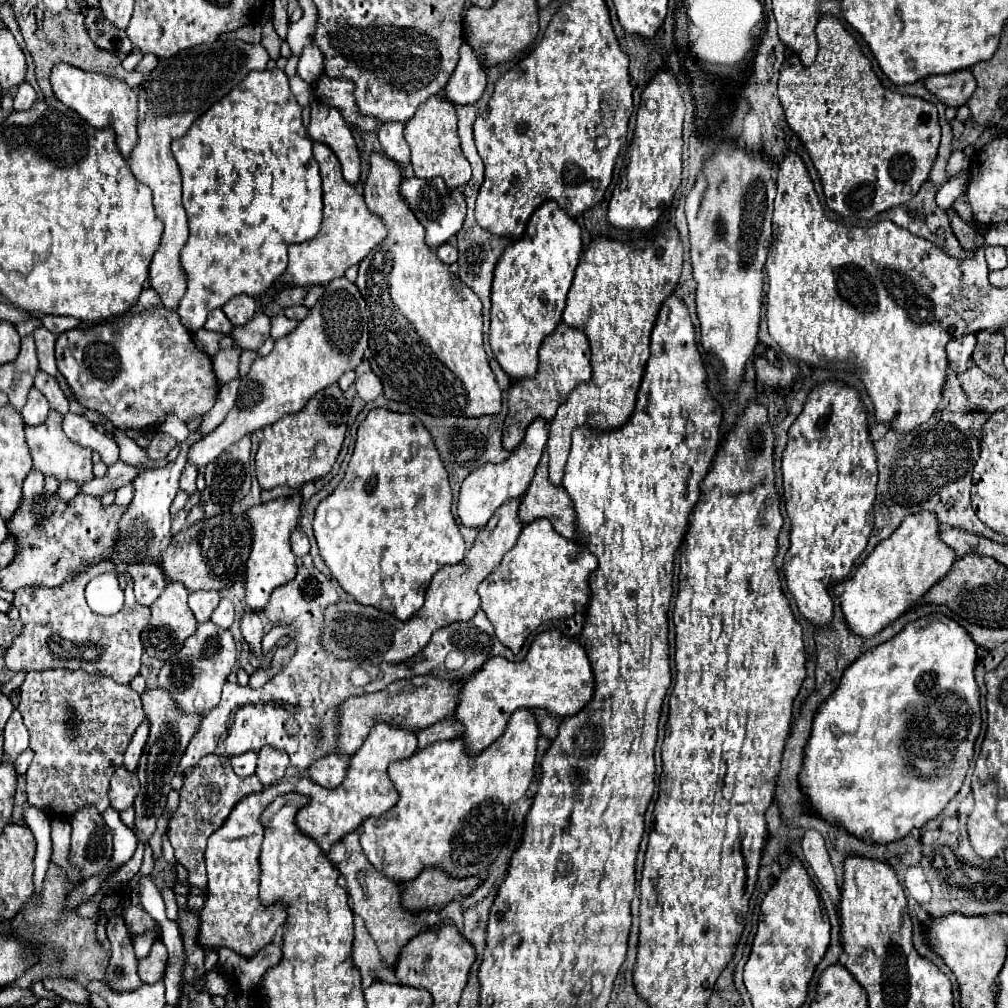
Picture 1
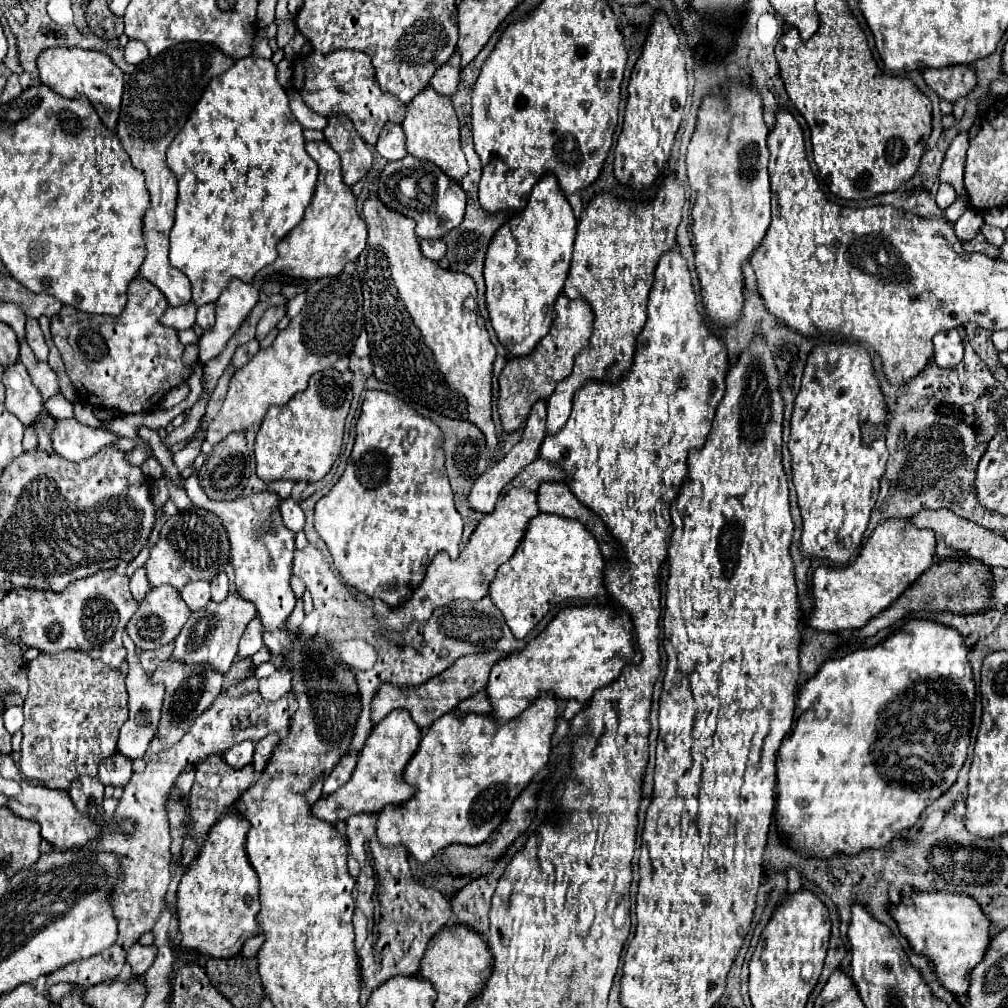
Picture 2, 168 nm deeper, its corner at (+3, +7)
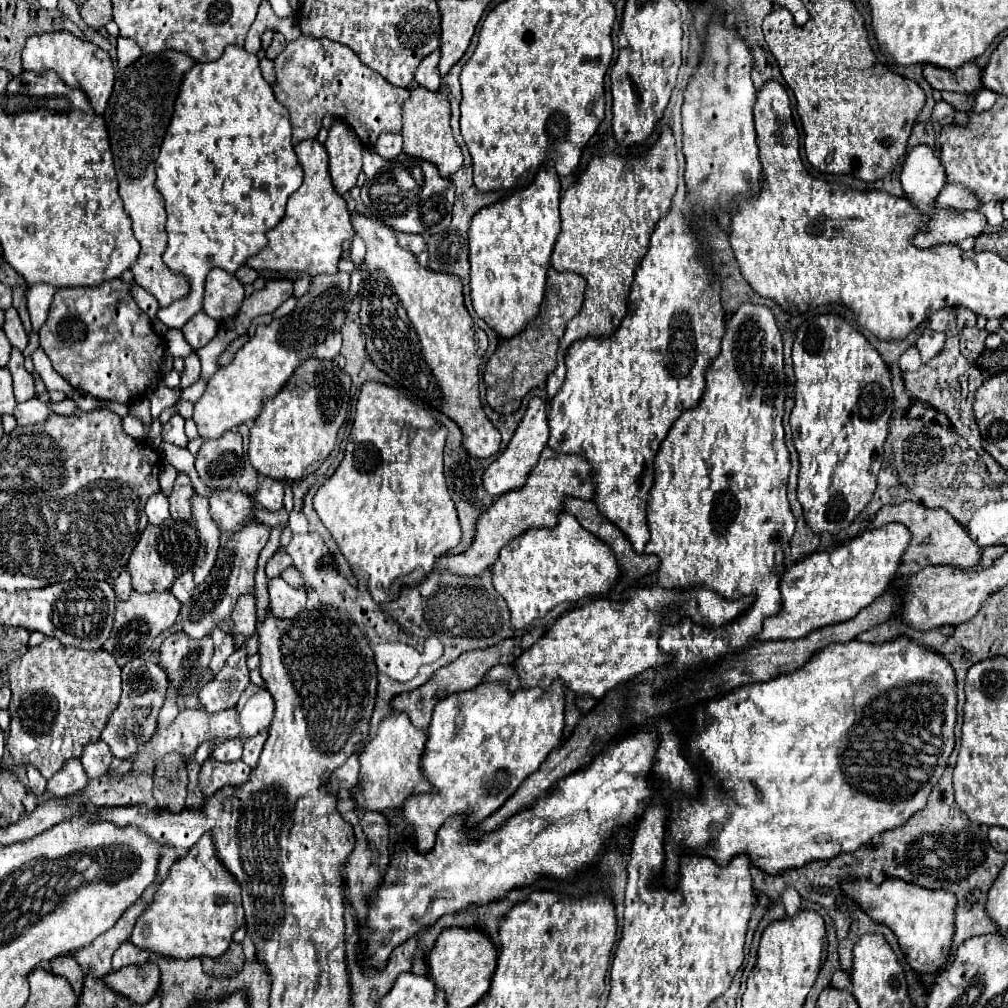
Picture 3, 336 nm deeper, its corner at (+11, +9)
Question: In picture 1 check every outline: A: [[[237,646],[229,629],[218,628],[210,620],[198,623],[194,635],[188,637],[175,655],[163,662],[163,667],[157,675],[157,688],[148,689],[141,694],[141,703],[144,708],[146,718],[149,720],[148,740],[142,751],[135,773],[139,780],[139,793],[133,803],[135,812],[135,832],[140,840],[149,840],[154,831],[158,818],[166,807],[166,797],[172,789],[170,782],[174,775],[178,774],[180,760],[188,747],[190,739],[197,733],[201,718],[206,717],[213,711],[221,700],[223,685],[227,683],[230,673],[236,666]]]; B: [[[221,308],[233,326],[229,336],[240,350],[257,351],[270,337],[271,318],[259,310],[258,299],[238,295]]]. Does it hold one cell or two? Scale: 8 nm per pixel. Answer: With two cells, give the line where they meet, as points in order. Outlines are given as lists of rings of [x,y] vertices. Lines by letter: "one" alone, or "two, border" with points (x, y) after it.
A: two, border (157, 688), (160, 687), (169, 695), (179, 713), (194, 714), (201, 717)
B: two, border (258, 308), (247, 322), (233, 326)

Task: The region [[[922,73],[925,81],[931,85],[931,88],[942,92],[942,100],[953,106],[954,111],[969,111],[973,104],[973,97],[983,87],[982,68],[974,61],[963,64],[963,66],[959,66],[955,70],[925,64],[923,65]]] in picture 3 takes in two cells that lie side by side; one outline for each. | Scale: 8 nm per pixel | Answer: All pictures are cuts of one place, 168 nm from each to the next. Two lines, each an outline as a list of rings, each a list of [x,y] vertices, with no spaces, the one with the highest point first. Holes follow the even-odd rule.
[[[974,61],[963,64],[955,70],[925,64],[922,73],[931,88],[942,93],[949,91],[974,97],[983,87],[982,68]]]
[[[943,91],[942,100],[953,106],[954,111],[969,111],[973,104],[973,96]]]

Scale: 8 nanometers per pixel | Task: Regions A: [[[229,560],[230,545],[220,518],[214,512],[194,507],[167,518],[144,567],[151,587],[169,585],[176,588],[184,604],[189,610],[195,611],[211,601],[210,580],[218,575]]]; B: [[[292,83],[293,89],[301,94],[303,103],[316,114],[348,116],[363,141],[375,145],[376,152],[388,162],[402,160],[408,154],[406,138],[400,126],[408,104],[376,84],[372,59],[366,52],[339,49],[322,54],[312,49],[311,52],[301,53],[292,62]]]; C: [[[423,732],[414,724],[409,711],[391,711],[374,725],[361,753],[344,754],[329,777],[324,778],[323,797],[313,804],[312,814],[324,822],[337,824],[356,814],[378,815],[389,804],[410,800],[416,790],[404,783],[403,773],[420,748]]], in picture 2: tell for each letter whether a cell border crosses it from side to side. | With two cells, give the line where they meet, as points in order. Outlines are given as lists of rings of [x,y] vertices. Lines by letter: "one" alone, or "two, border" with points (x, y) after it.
A: two, border (209, 581), (190, 581), (180, 591)
B: two, border (400, 124), (389, 121), (380, 130), (375, 145)
C: two, border (358, 753), (357, 762), (350, 777), (333, 793), (323, 796)

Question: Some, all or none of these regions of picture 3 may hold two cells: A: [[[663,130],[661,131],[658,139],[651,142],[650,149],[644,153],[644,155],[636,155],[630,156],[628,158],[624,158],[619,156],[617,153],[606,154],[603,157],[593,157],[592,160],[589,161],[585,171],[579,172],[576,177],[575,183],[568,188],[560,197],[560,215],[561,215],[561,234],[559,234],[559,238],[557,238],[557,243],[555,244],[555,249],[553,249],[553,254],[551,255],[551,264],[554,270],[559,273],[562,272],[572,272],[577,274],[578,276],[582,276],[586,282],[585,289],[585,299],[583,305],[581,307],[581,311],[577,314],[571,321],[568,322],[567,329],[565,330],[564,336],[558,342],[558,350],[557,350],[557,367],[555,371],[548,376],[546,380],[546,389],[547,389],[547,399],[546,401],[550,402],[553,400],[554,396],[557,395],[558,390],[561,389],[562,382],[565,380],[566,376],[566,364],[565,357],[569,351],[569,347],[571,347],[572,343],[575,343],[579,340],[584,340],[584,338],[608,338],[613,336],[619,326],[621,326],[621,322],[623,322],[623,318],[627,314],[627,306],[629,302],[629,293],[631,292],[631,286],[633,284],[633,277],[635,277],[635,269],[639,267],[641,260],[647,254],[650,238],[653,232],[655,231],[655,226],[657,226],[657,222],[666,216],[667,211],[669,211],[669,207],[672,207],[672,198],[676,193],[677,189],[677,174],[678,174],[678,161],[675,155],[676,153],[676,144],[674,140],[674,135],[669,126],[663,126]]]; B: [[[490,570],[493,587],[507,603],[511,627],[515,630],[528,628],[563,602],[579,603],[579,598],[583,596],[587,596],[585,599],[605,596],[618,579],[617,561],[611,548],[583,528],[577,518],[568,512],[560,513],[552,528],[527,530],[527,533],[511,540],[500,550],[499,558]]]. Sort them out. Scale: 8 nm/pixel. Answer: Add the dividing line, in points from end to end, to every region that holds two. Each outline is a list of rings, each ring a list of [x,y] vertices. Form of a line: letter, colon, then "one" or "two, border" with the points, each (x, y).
A: one
B: one

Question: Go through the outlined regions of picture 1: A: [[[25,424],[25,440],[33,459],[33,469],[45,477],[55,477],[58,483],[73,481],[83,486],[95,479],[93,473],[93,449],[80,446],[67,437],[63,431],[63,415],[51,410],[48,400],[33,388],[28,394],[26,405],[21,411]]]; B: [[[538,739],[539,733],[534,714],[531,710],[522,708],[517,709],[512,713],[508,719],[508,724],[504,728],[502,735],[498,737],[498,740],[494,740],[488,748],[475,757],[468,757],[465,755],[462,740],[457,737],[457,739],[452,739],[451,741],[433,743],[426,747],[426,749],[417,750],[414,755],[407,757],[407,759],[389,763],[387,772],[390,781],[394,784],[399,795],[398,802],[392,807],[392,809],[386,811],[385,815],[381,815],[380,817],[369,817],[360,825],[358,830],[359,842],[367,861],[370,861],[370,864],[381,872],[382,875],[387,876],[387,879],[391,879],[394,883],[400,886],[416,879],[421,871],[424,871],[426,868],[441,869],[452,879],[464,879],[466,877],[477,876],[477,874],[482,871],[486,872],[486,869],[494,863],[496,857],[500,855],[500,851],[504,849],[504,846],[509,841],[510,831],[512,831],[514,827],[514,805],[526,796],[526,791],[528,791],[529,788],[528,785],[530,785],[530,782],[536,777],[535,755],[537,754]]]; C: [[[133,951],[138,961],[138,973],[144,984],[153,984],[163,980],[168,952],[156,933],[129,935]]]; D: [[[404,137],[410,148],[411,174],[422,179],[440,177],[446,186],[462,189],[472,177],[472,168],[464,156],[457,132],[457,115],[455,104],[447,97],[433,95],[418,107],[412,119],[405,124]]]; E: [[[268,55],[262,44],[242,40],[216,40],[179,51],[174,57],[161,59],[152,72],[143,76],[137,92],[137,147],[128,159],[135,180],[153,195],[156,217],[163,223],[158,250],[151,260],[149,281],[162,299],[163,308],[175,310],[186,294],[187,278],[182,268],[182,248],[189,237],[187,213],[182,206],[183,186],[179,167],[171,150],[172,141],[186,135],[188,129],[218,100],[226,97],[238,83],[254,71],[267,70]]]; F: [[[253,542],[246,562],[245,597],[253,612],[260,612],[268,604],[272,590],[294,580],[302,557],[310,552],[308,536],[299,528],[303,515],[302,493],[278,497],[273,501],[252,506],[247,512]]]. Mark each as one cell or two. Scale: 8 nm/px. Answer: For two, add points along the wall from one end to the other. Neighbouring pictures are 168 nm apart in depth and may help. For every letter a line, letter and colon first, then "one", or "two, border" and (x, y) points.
A: two, border (51, 410), (41, 423), (25, 426)
B: one
C: two, border (158, 939), (151, 945), (147, 955), (139, 959)
D: one
E: one
F: two, border (298, 528), (291, 533), (289, 538), (291, 550), (298, 564)

